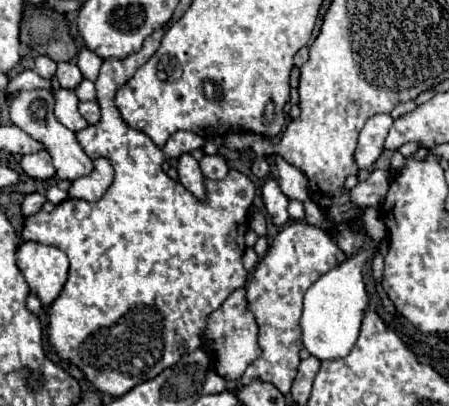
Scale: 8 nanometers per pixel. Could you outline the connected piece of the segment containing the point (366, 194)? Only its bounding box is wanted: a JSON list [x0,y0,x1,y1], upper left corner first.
[351,170,391,208]

